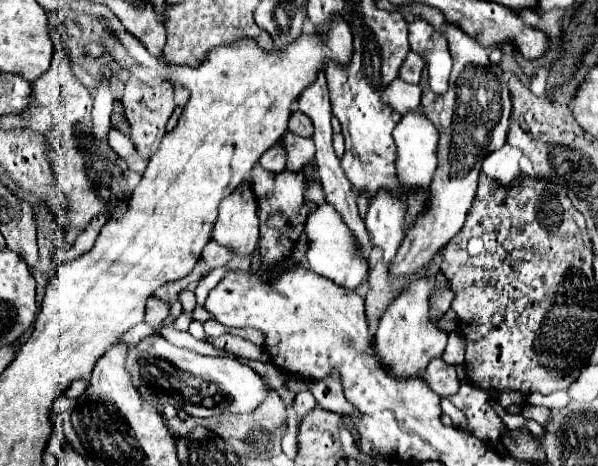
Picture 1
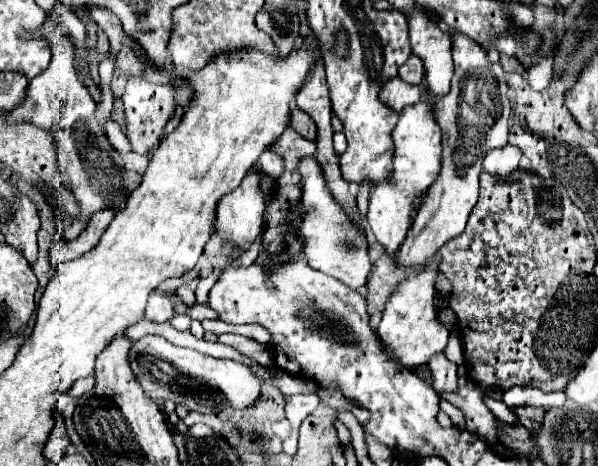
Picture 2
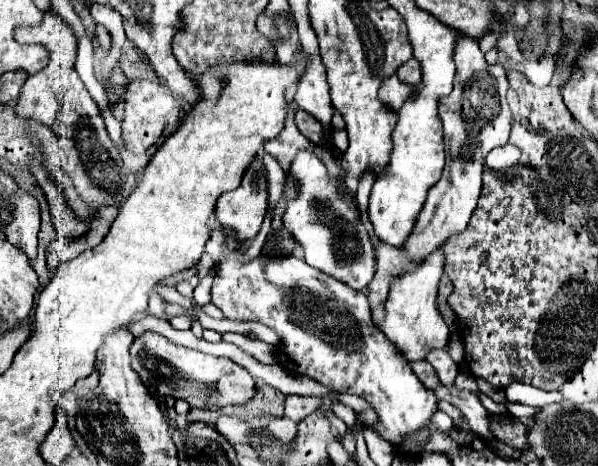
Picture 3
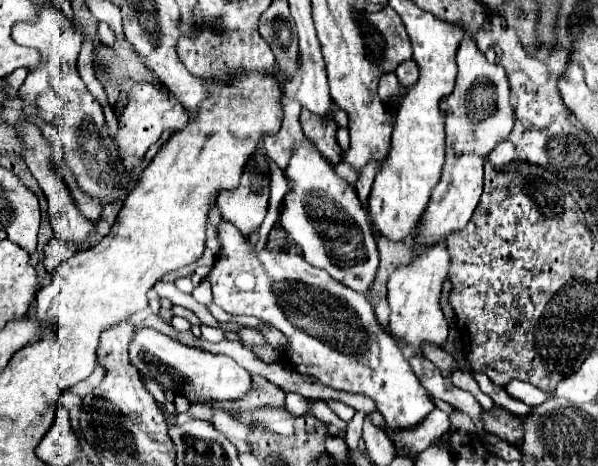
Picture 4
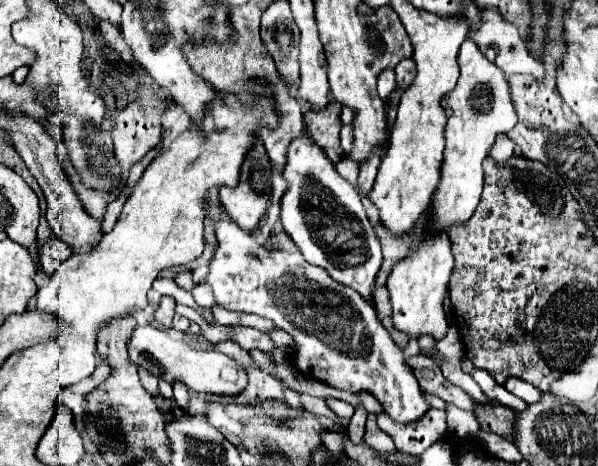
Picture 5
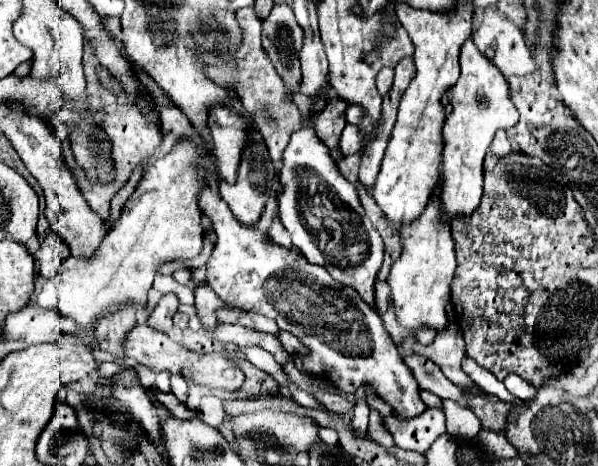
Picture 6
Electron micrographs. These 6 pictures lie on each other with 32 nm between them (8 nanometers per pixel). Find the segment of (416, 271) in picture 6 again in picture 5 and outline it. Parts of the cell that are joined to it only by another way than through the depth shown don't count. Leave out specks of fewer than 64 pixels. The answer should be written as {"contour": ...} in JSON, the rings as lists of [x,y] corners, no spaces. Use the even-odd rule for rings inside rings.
{"contour":[[[426,212],[414,226],[408,236],[412,238],[410,256],[402,262],[398,262],[388,276],[388,292],[390,292],[390,304],[392,304],[392,324],[396,330],[404,332],[408,340],[418,340],[420,336],[432,336],[434,340],[442,340],[448,332],[448,322],[444,316],[442,302],[446,298],[446,286],[452,274],[452,252],[448,244],[448,236],[428,236],[426,224],[428,224]]]}

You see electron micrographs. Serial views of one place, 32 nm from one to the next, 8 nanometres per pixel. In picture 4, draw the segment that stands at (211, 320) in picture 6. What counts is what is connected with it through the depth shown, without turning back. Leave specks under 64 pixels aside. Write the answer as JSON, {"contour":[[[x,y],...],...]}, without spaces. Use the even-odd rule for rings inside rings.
{"contour":[[[204,278],[196,288],[194,288],[194,292],[192,292],[192,296],[194,296],[194,300],[196,302],[200,302],[200,304],[210,304],[213,300],[213,296],[211,295],[211,300],[210,300],[210,280],[208,278]]]}

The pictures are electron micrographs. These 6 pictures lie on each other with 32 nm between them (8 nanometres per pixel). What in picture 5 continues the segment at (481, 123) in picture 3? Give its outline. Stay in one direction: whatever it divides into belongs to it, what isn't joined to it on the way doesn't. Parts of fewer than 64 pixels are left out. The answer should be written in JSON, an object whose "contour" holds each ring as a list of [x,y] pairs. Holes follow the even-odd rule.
{"contour":[[[470,40],[462,42],[458,64],[458,84],[444,100],[444,108],[448,108],[452,114],[446,122],[442,178],[430,202],[432,222],[428,222],[428,230],[432,230],[432,234],[448,232],[452,226],[462,226],[470,220],[482,194],[482,162],[494,146],[498,134],[508,134],[516,124],[516,110],[510,102],[510,90],[504,72],[496,64],[488,62],[488,58]]]}

